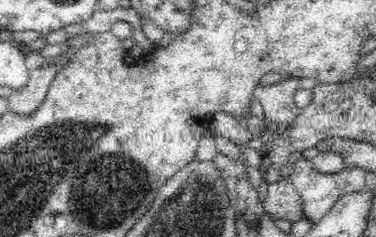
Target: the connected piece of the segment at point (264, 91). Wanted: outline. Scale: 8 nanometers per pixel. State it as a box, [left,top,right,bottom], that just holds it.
[252,77,302,134]

